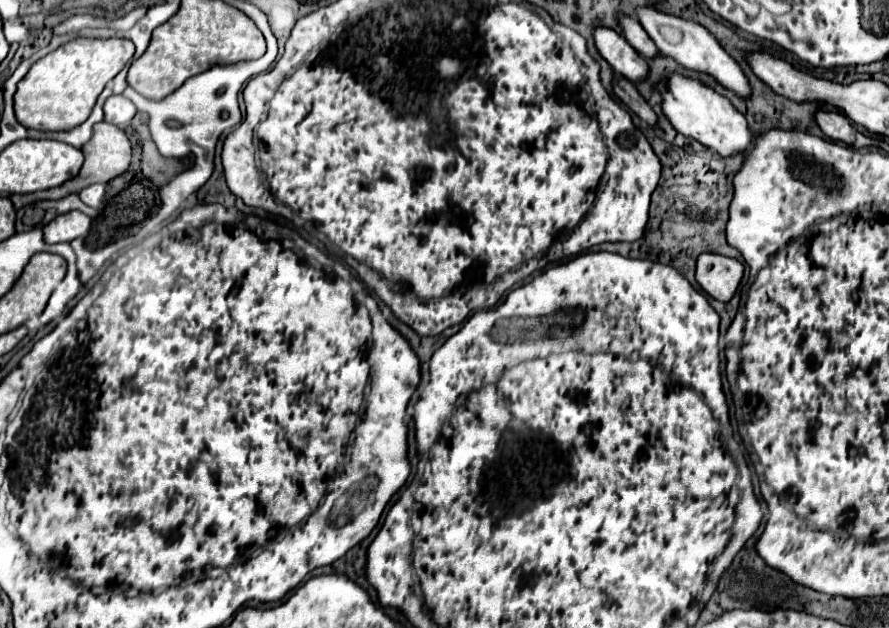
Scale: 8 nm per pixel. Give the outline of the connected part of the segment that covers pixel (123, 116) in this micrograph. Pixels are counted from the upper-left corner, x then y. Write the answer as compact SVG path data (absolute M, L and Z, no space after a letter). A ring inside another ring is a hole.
M112 95L104 103L104 121L112 125L126 125L134 119L136 107L124 95Z

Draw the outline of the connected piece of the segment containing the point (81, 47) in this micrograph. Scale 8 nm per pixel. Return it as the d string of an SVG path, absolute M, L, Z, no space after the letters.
M72 39L38 59L14 95L16 119L30 129L62 131L84 123L110 79L114 79L134 55L134 43L126 39Z

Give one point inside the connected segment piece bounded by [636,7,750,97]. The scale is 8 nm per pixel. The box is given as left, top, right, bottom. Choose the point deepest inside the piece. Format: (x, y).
(693, 46)

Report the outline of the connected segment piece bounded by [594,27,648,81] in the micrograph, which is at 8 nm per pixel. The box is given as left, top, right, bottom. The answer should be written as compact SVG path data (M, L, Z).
M606 27L594 29L594 45L618 75L630 81L638 81L646 75L648 71L646 61L614 29L606 29Z

